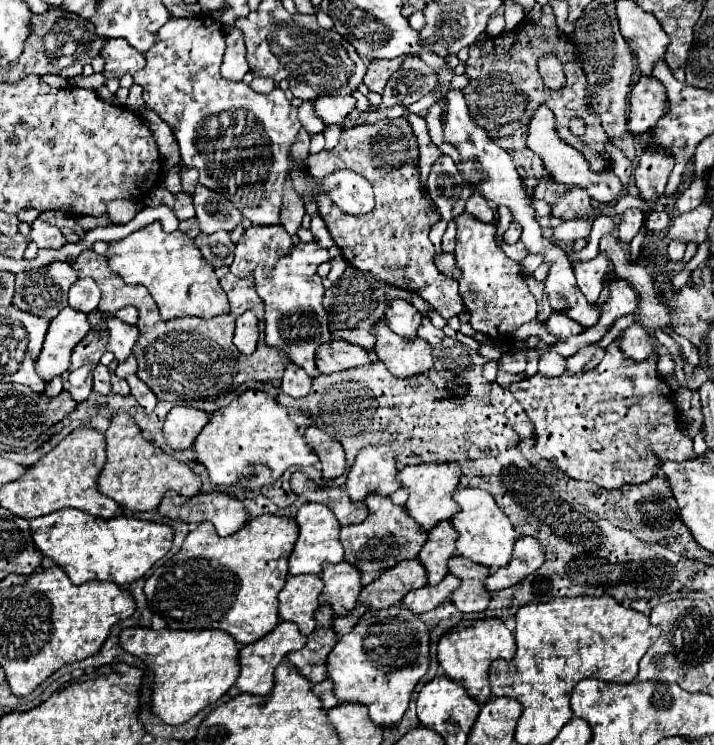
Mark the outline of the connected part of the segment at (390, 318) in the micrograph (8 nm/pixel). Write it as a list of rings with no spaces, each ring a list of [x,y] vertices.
[[[395,298],[395,300],[387,302],[385,318],[389,322],[389,328],[403,338],[415,338],[417,328],[423,320],[421,312],[411,302],[401,300],[401,298]]]

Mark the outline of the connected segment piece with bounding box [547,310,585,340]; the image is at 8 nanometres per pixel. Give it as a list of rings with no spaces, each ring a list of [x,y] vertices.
[[[555,310],[551,312],[551,316],[549,316],[549,320],[547,320],[547,326],[549,326],[549,330],[551,330],[559,340],[565,340],[565,338],[569,338],[569,336],[581,334],[581,332],[585,330],[581,324],[573,322],[569,316],[559,314],[559,312],[555,312]]]

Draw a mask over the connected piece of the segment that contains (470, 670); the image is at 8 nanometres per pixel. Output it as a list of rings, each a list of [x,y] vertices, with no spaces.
[[[489,618],[489,620],[477,620],[473,626],[451,630],[451,632],[443,634],[441,640],[439,640],[437,658],[439,658],[439,664],[443,666],[445,674],[451,680],[463,684],[465,690],[469,692],[469,696],[475,702],[485,704],[493,696],[491,688],[489,688],[489,668],[491,668],[491,662],[495,662],[499,658],[513,660],[515,650],[517,648],[515,648],[513,632],[507,630],[503,620]]]

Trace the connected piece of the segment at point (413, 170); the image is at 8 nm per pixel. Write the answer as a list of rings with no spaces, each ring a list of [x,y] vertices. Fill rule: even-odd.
[[[379,120],[377,124],[357,126],[357,144],[347,146],[347,130],[341,132],[339,144],[333,150],[319,152],[307,158],[309,174],[315,180],[321,180],[335,170],[353,170],[361,174],[375,190],[375,208],[365,216],[346,214],[332,200],[325,196],[317,198],[319,214],[325,220],[335,244],[341,248],[345,260],[359,268],[361,272],[369,272],[381,282],[391,286],[401,286],[423,300],[427,300],[445,320],[459,316],[465,306],[461,306],[459,284],[453,278],[445,278],[433,264],[435,248],[429,240],[429,230],[441,216],[433,210],[429,196],[419,186],[419,168],[411,154],[405,154],[409,148],[417,148],[417,140],[407,124],[407,120]],[[389,148],[395,154],[395,148],[403,150],[403,164],[389,164]]]

